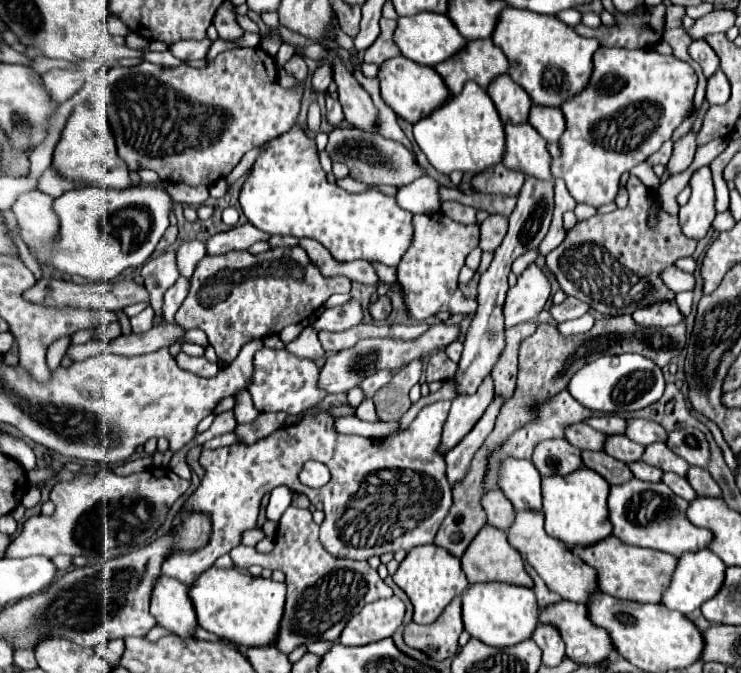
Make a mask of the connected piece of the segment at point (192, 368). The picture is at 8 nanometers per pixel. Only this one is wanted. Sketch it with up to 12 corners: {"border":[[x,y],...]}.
{"border":[[177,356],[177,364],[185,370],[213,378],[219,372],[217,364],[201,358]]}

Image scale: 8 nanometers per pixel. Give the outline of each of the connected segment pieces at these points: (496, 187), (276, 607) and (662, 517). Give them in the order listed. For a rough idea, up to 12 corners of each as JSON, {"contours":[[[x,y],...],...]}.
{"contours":[[[495,164],[471,180],[483,194],[517,196],[525,174]],[[211,566],[197,624],[241,646],[275,640],[285,584]],[[661,482],[611,486],[613,534],[681,556],[707,548]]]}

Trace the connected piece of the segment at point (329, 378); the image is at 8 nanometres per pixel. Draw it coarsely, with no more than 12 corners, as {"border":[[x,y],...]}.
{"border":[[429,326],[415,340],[359,340],[327,358],[321,386],[349,392],[363,376],[399,370],[457,340]]}

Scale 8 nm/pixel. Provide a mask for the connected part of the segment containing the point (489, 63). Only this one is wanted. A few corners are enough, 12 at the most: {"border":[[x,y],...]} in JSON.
{"border":[[469,40],[433,68],[459,94],[487,88],[509,62],[493,40]]}

